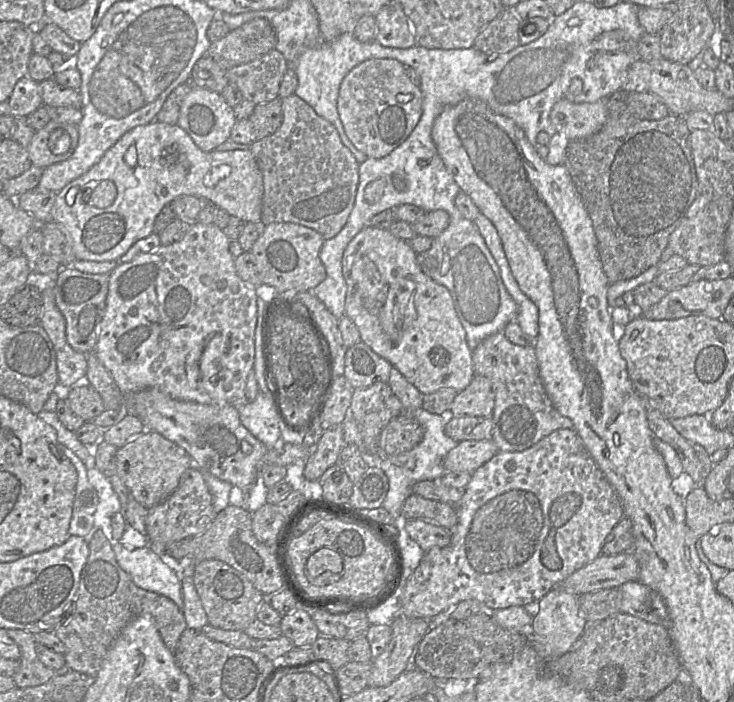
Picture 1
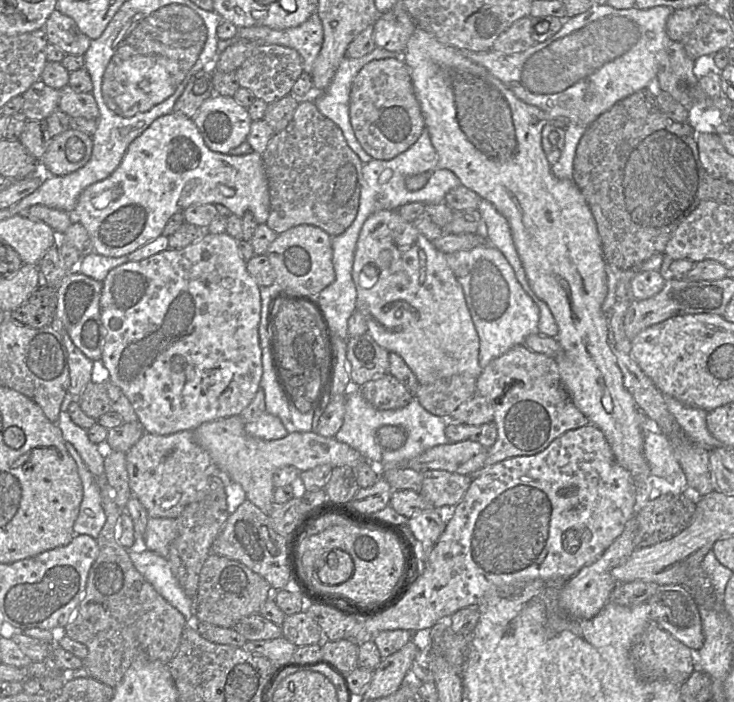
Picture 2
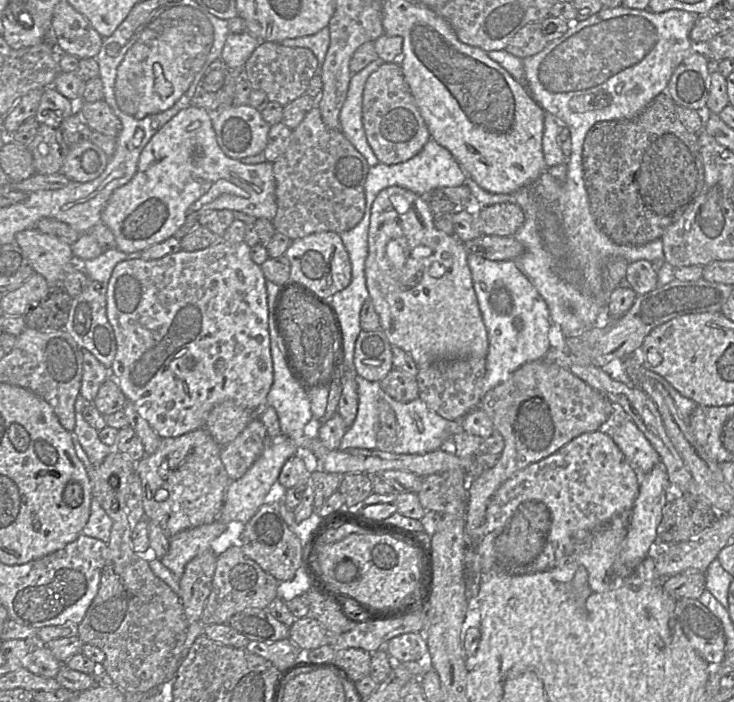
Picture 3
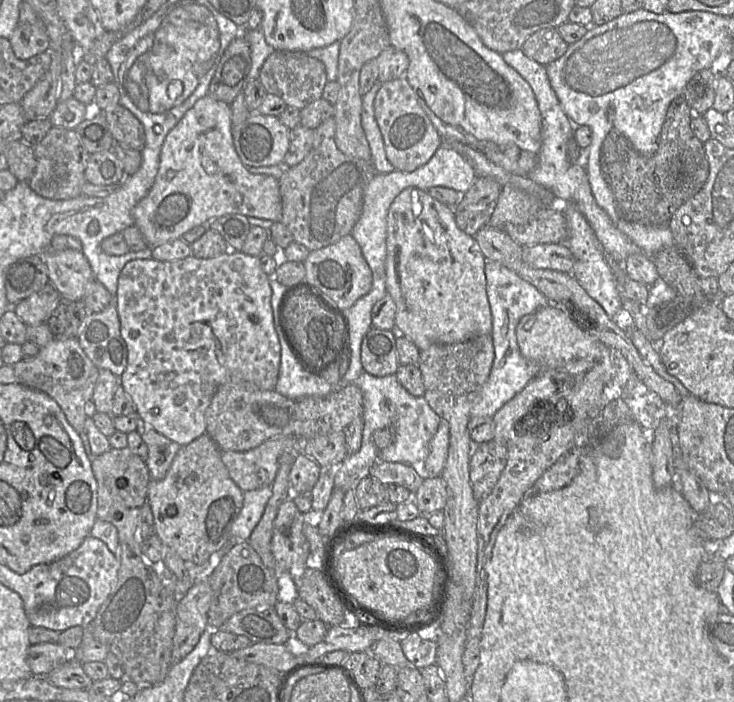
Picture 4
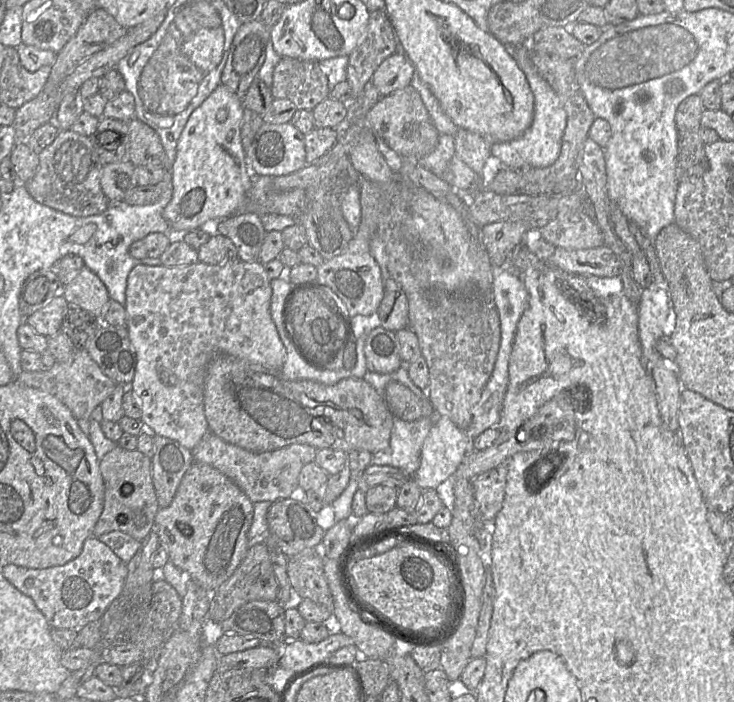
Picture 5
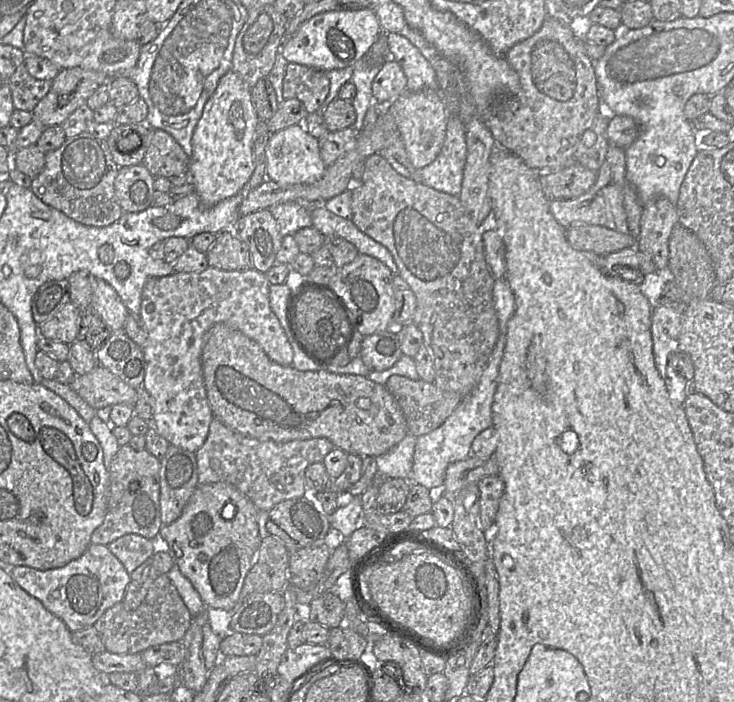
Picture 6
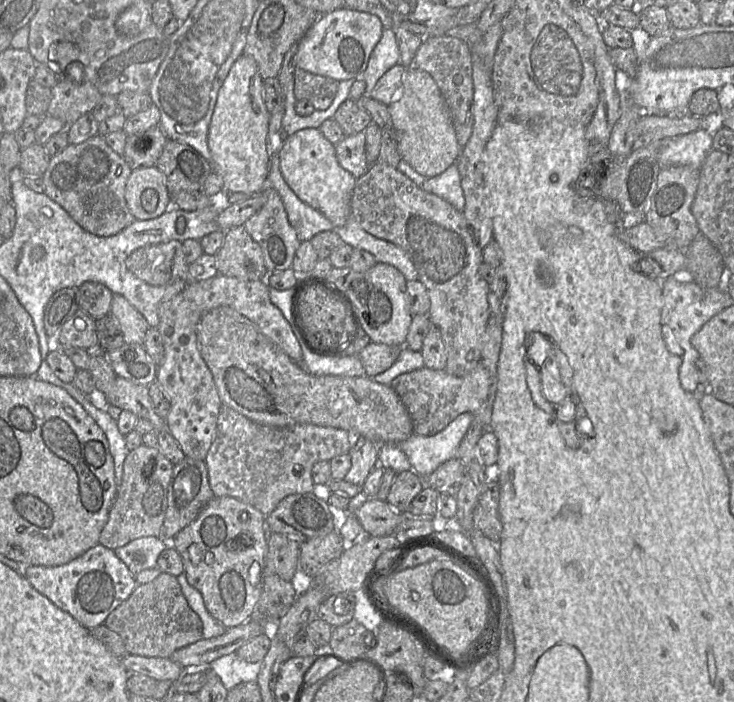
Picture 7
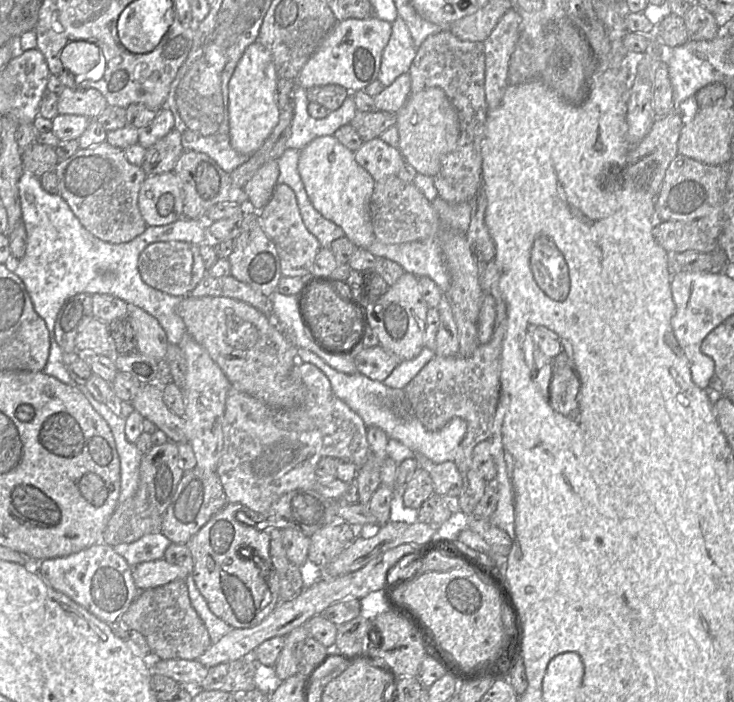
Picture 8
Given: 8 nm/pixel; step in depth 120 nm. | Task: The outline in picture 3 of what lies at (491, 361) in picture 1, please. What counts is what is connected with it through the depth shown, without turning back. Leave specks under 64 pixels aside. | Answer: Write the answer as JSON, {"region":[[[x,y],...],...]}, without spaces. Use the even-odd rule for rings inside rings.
{"region":[[[544,359],[539,361],[528,362],[520,366],[516,369],[505,381],[498,384],[496,387],[489,390],[487,393],[483,395],[481,398],[479,406],[483,409],[488,416],[491,418],[496,431],[502,436],[504,441],[504,448],[502,453],[497,461],[497,463],[480,476],[475,479],[470,479],[468,483],[468,506],[467,506],[467,513],[466,513],[466,536],[467,536],[467,544],[469,545],[469,530],[475,530],[476,528],[480,527],[486,517],[486,510],[489,505],[489,502],[496,492],[496,490],[503,484],[507,479],[513,476],[516,472],[526,468],[528,465],[538,462],[556,451],[562,448],[564,445],[569,443],[575,437],[588,432],[594,432],[600,430],[602,426],[606,423],[608,418],[610,417],[611,413],[615,410],[616,406],[604,395],[602,392],[598,391],[597,389],[590,386],[584,380],[576,377],[569,369],[559,366],[555,363],[547,362]]]}

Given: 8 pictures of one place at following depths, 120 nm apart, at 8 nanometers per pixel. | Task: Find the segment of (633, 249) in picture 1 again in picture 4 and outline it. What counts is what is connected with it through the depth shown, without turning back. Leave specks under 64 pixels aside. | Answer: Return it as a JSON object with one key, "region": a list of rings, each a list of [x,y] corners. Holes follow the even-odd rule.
{"region":[[[682,96],[675,98],[669,105],[660,132],[658,149],[652,155],[642,155],[635,150],[629,140],[617,130],[608,132],[600,151],[600,168],[617,202],[621,217],[630,222],[650,225],[666,225],[676,210],[693,198],[703,187],[709,174],[709,164],[704,144],[691,129],[693,111]]]}

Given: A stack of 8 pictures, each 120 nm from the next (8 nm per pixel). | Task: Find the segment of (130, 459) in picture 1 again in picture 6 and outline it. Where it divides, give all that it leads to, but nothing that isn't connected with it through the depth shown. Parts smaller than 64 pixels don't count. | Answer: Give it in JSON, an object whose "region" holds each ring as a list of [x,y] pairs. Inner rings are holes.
{"region":[[[199,484],[181,516],[161,527],[160,536],[167,541],[175,563],[208,608],[233,611],[238,606],[245,577],[262,540],[258,513],[255,504],[232,484]]]}

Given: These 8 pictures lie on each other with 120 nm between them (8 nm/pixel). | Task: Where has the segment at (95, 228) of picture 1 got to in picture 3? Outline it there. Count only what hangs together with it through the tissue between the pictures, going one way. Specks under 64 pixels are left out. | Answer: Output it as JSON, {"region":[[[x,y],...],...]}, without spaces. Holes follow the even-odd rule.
{"region":[[[189,106],[151,137],[140,154],[135,175],[110,196],[102,211],[101,223],[112,231],[118,250],[125,253],[141,252],[172,237],[189,215],[200,216],[208,210],[219,209],[237,210],[272,221],[277,213],[273,164],[244,164],[227,156],[217,142],[212,114],[203,108]]]}

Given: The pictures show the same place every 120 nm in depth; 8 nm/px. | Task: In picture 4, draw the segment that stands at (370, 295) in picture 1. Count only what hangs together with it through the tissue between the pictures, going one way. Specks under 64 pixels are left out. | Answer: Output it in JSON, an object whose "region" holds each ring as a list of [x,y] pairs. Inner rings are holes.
{"region":[[[407,187],[392,202],[387,217],[387,238],[386,238],[386,291],[392,297],[396,305],[395,329],[414,342],[420,351],[426,350],[434,344],[455,344],[465,342],[469,339],[491,334],[492,313],[487,297],[485,264],[487,259],[474,236],[461,231],[455,220],[455,211],[448,206],[434,199],[427,191],[415,187]]]}

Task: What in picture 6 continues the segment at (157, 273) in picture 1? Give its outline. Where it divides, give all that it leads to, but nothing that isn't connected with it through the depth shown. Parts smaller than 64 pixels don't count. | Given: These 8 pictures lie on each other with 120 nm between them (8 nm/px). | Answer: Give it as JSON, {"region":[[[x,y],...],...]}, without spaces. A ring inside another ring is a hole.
{"region":[[[208,266],[208,268],[206,268],[202,272],[189,272],[189,273],[174,272],[167,276],[152,277],[145,283],[142,291],[142,301],[141,301],[141,308],[139,313],[140,319],[142,320],[147,332],[147,340],[145,344],[141,347],[146,362],[146,371],[145,371],[145,376],[144,376],[144,381],[142,386],[152,396],[155,403],[154,415],[152,417],[151,425],[170,444],[179,446],[187,451],[195,453],[204,444],[209,432],[210,423],[214,419],[214,414],[212,412],[212,409],[207,399],[206,389],[204,385],[203,371],[202,371],[203,338],[205,333],[214,324],[223,322],[241,331],[247,337],[257,342],[260,345],[260,347],[263,349],[263,351],[266,353],[266,355],[274,362],[282,366],[289,366],[292,364],[293,357],[294,357],[293,348],[278,318],[271,310],[269,304],[269,286],[270,283],[268,282],[265,273],[257,271],[254,268],[250,268],[243,271],[225,271],[210,266]]]}

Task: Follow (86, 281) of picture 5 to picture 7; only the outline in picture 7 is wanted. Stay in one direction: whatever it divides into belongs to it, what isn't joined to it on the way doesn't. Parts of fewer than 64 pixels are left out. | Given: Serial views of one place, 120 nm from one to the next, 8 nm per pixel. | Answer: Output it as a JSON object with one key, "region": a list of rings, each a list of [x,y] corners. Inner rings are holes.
{"region":[[[113,295],[110,314],[119,321],[126,343],[143,344],[150,326],[143,315],[124,296]]]}

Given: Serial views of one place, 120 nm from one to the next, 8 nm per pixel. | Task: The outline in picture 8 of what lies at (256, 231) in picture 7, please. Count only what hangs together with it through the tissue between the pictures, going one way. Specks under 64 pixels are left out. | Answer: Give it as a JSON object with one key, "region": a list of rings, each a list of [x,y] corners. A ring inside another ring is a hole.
{"region":[[[277,184],[272,197],[265,207],[259,210],[258,216],[264,233],[273,242],[278,253],[282,276],[303,278],[311,273],[315,257],[321,249],[321,245],[317,238],[305,227],[294,191],[286,184]]]}

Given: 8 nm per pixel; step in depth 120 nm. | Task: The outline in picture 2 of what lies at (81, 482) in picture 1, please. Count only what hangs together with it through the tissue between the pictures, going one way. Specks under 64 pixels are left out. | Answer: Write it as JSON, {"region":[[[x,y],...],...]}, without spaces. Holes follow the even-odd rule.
{"region":[[[66,441],[65,445],[77,464],[83,485],[83,498],[73,526],[74,534],[86,534],[96,539],[107,518],[101,502],[101,490],[97,479],[92,475],[75,447]]]}

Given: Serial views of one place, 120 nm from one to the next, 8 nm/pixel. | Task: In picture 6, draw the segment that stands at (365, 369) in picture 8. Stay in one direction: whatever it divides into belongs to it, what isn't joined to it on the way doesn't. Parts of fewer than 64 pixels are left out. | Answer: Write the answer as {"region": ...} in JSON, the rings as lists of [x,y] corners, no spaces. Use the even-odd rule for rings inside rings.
{"region":[[[389,330],[366,335],[360,350],[360,356],[369,372],[391,368],[402,355],[397,334]]]}

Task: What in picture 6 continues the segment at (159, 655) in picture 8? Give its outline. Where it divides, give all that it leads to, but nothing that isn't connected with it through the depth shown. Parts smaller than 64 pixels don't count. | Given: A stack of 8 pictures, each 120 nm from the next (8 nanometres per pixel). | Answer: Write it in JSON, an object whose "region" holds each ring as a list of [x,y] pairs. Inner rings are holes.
{"region":[[[159,574],[137,608],[128,610],[121,601],[107,609],[93,626],[106,651],[134,654],[156,645],[181,641],[190,627],[192,617],[176,586],[166,574]]]}

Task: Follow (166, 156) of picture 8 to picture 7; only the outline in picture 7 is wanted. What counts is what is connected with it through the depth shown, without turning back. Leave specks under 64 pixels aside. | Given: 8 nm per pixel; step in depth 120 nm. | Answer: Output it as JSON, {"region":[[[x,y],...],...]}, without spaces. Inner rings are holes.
{"region":[[[159,126],[129,134],[126,137],[122,157],[132,170],[154,167],[167,141],[167,136]]]}

